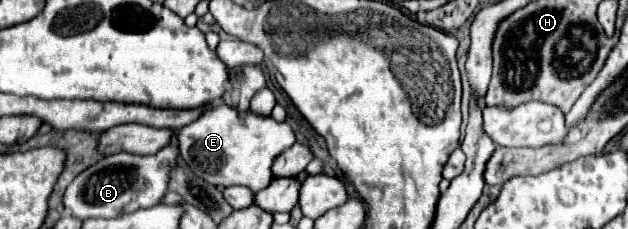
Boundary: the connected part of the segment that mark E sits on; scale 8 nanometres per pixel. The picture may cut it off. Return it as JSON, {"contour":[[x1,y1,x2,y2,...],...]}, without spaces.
{"contour":[[221,101,185,125,177,137,181,157,195,175,213,185,243,185,251,191,259,191,271,183,273,159,295,143,295,133,287,123,277,123,273,117,251,111,241,113]]}

